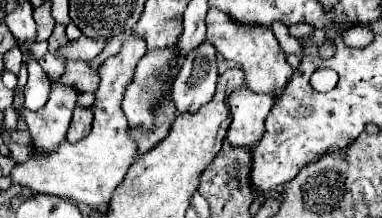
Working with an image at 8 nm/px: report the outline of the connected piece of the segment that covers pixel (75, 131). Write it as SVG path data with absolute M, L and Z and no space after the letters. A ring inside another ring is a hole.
M76 107L70 129L68 129L68 135L66 135L66 141L68 143L78 143L80 139L84 139L90 133L90 129L92 129L92 111Z

